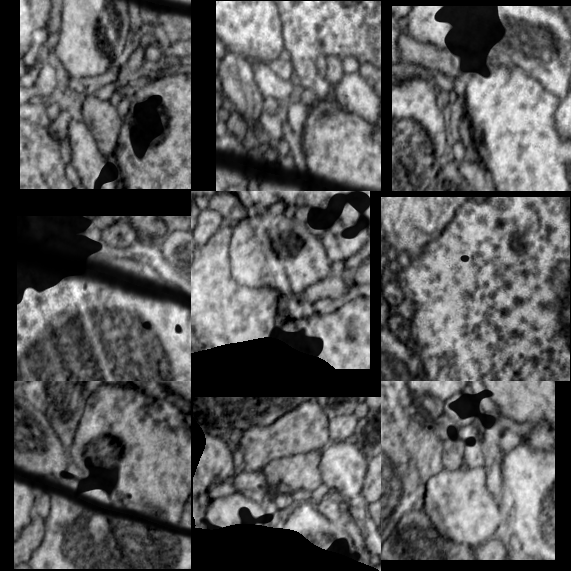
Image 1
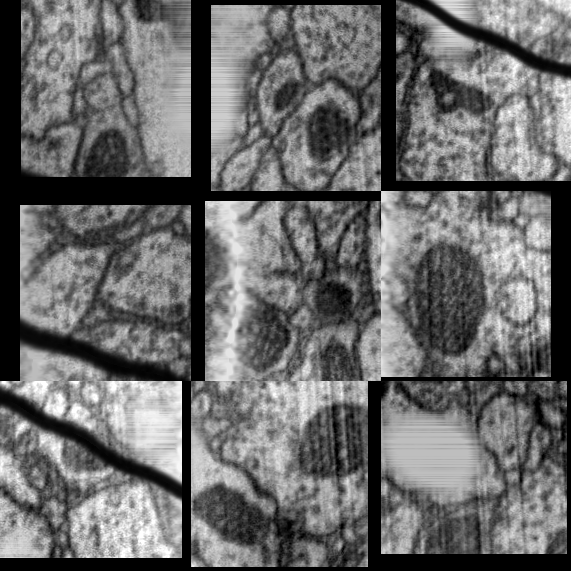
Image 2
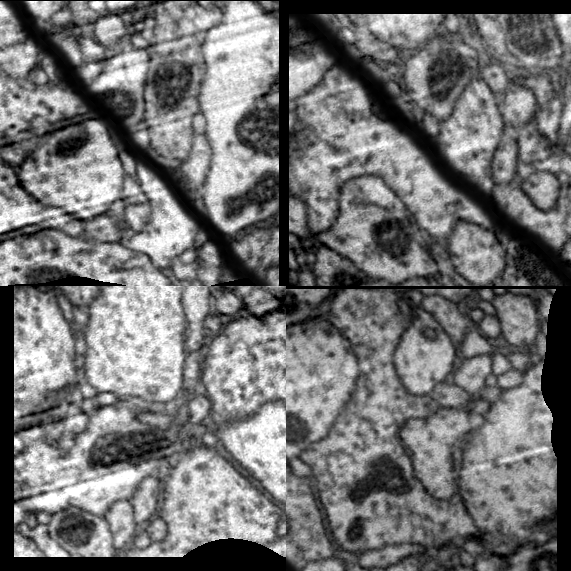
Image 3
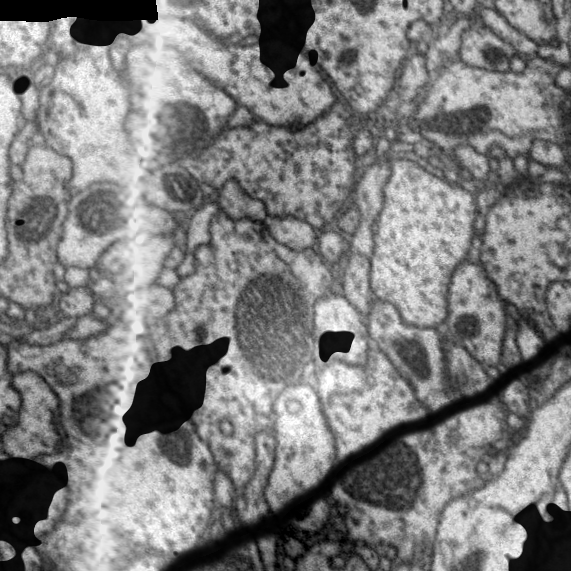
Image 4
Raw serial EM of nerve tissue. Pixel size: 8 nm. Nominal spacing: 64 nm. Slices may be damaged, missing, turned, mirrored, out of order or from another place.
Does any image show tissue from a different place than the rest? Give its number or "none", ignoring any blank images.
1

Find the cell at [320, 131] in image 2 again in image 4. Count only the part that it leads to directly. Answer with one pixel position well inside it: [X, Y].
[418, 354]

